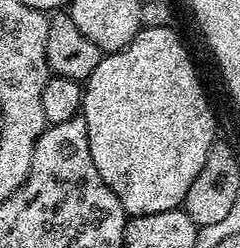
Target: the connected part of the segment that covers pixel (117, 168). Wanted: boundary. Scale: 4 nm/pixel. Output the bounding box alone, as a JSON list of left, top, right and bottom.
[80,28,216,217]

